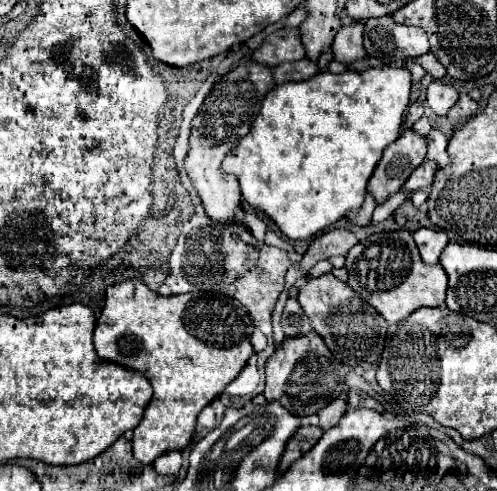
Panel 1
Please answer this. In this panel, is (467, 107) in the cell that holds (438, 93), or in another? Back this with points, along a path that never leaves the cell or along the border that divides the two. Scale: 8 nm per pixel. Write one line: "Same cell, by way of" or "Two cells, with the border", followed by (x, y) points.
Two cells, with the border (447, 117), (449, 109), (452, 108), (452, 106), (456, 104), (456, 102), (458, 101), (459, 93)

